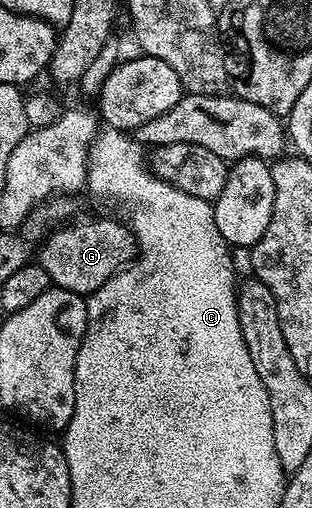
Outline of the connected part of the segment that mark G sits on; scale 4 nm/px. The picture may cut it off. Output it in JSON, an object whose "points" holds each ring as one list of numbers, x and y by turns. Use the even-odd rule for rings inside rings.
{"points":[[76,217,54,229,40,245,38,263,49,273,52,285,84,296,101,288,138,257,138,239,133,230,109,218]]}

